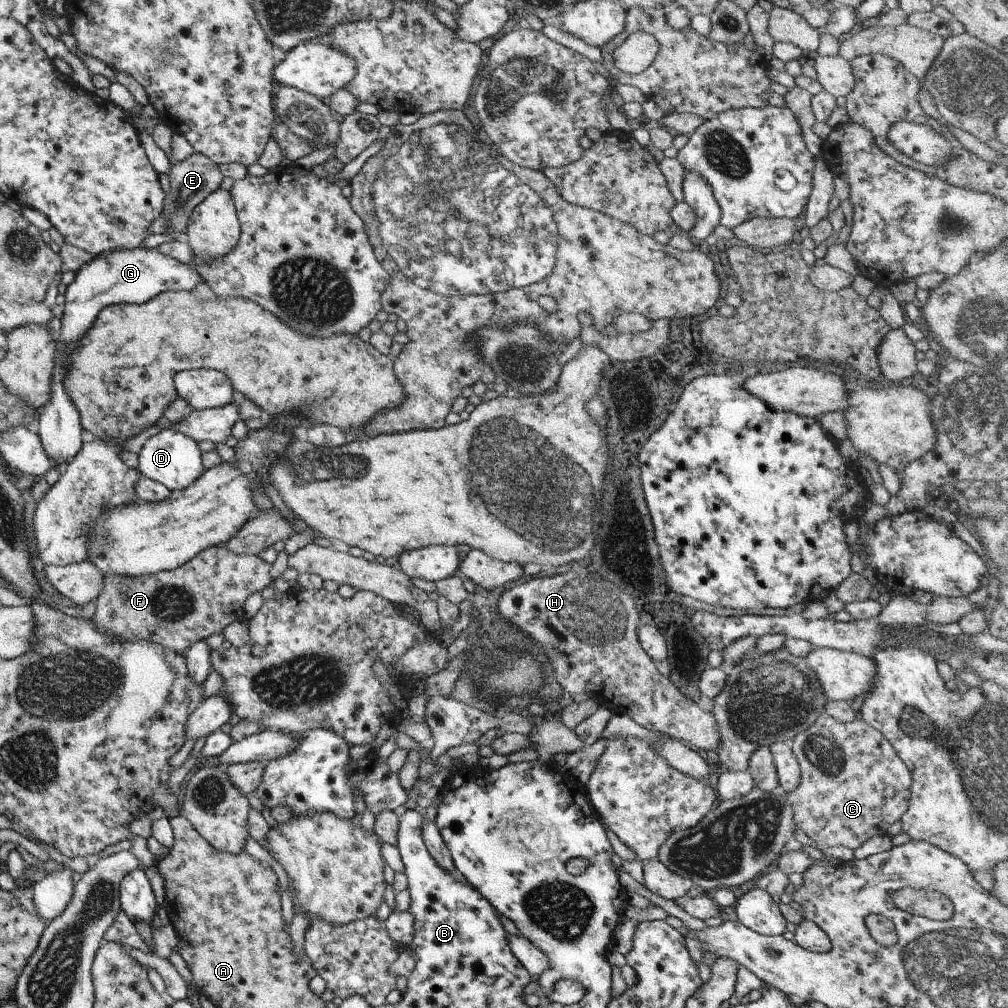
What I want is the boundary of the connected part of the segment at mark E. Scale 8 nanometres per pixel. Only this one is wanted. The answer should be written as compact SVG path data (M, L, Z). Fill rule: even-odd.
M193 152L185 160L170 165L168 179L169 192L163 198L163 210L160 214L167 220L167 228L164 232L167 232L167 234L180 232L183 235L187 222L189 222L189 216L191 216L195 206L201 204L211 192L219 189L223 176L219 172L218 165L211 162L207 156L203 156L201 152Z

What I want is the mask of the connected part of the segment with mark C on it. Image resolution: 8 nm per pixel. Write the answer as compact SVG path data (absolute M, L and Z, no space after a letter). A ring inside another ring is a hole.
M823 712L817 717L817 720L807 728L807 730L803 730L803 732L796 734L791 742L789 742L789 745L791 752L793 752L793 756L795 756L795 760L797 760L797 764L799 765L800 779L797 788L793 788L791 792L785 793L785 800L787 800L789 806L791 806L793 824L797 826L797 829L802 831L804 840L809 840L810 842L815 842L816 844L827 847L847 847L852 851L865 842L865 840L868 840L873 836L885 834L886 828L889 827L890 824L893 824L893 822L897 822L897 820L901 818L903 812L905 812L910 796L910 770L907 770L905 764L899 760L899 757L895 754L895 750L893 750L891 744L887 742L887 739L883 738L877 730L871 728L868 724L865 724L860 717L842 723L837 722L837 720Z

